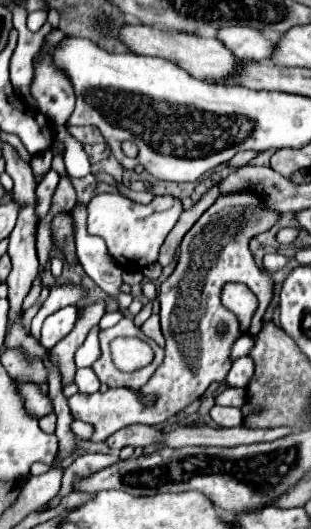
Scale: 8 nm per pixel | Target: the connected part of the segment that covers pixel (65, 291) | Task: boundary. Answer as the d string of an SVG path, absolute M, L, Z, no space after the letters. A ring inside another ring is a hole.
M67 283L65 285L49 285L49 297L47 297L45 305L39 309L39 313L33 319L31 337L35 337L39 341L41 339L41 325L43 325L43 321L51 313L55 313L55 311L59 311L59 309L63 309L67 305L77 305L77 301L81 297L85 297L85 295L87 295L87 289L81 283L79 285L67 285Z

